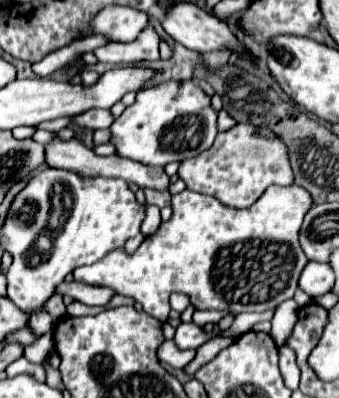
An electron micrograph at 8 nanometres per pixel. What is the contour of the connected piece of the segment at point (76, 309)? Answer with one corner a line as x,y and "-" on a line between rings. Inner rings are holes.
77,300
67,306
69,316
95,316
95,314
99,314
103,310
107,310
107,308
105,306
85,306
83,302
77,302

